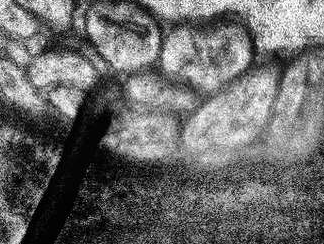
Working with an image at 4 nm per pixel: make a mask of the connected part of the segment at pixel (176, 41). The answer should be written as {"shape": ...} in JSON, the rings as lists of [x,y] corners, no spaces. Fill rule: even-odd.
{"shape":[[[209,25],[172,26],[164,32],[161,41],[160,74],[164,78],[201,97],[212,96],[217,91],[222,91],[225,87],[229,87],[234,81],[251,71],[251,68],[254,66],[253,55],[255,56],[253,40],[250,39],[248,31],[239,25],[233,26],[217,27],[214,31],[209,28]]]}

